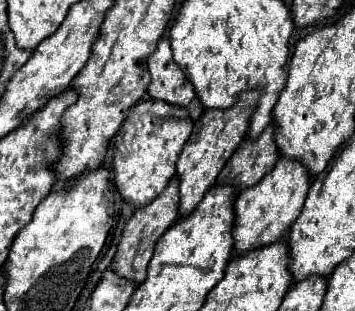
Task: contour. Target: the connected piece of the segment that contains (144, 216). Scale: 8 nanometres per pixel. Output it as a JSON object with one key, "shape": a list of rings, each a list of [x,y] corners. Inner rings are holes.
{"shape":[[[173,178],[169,182],[169,186],[149,206],[135,210],[135,214],[131,216],[131,220],[123,228],[123,234],[121,234],[121,240],[117,244],[113,264],[111,264],[111,270],[117,276],[121,276],[125,280],[131,280],[135,286],[139,286],[147,278],[147,264],[149,264],[149,260],[153,256],[157,240],[179,218],[177,206],[179,206],[179,184],[177,184],[177,178]]]}

